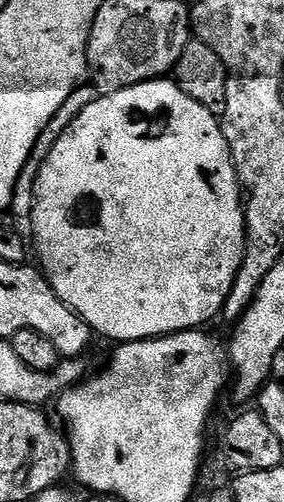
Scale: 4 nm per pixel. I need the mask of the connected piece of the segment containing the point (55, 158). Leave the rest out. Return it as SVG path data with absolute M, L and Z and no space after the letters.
M166 76L99 96L95 102L88 104L88 108L78 113L60 140L56 140L52 152L48 152L48 160L44 160L36 180L34 210L29 216L28 225L34 229L32 246L38 249L38 258L42 261L40 269L46 275L47 282L59 300L83 318L95 335L103 334L111 338L114 344L121 344L205 327L205 322L212 321L214 317L217 319L225 308L246 251L244 191L238 184L238 173L219 115L192 100L188 92L181 90L177 82Z

